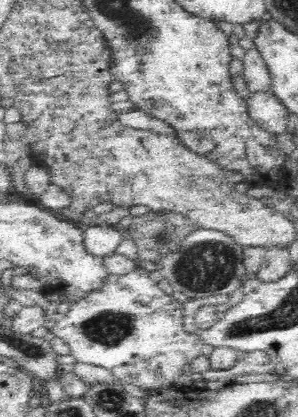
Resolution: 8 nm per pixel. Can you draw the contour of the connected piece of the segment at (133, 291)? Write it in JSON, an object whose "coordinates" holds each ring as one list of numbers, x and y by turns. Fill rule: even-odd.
{"coordinates":[[137,267,123,276,109,276,109,282,89,294,85,300,69,306,66,316,50,329,55,338,60,338,70,348,70,354,77,362,94,364,110,370,115,381,135,384,146,391,161,390,176,384,194,358,201,354,203,341,182,329,181,303,161,291,149,278,149,272]]}

